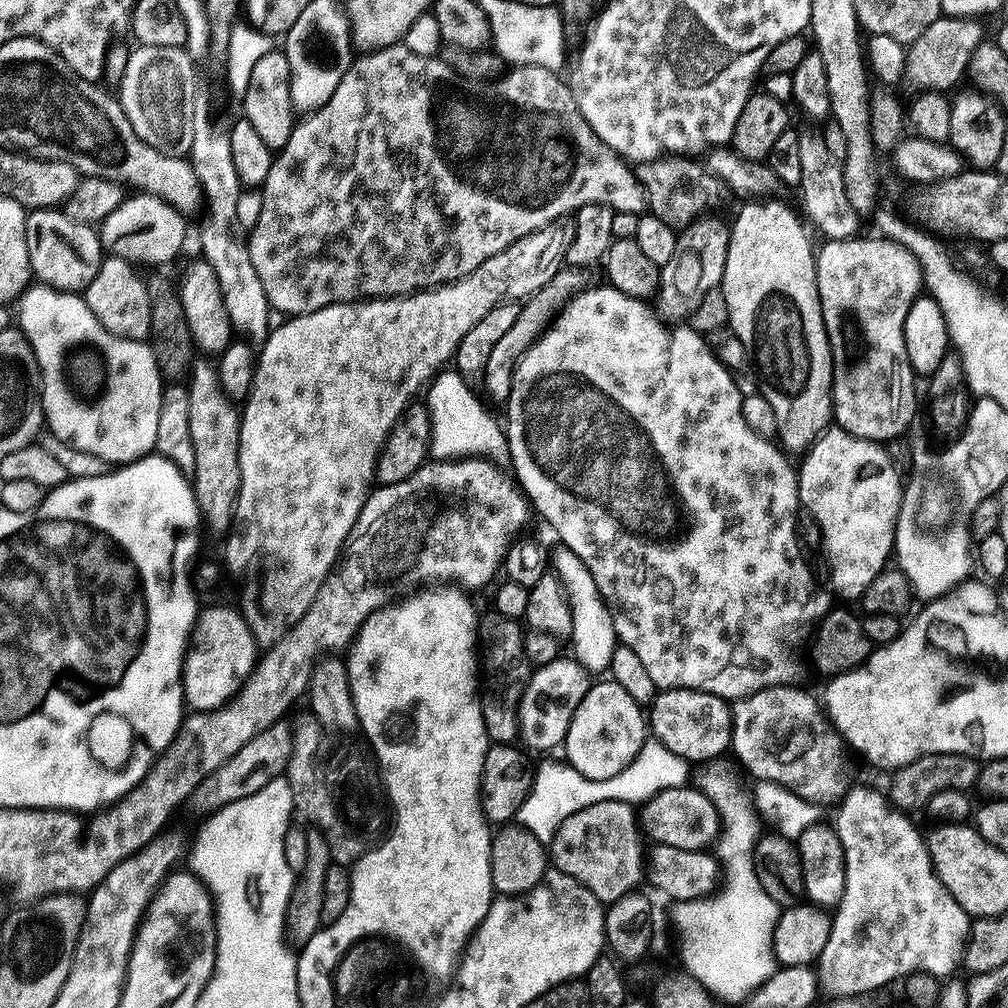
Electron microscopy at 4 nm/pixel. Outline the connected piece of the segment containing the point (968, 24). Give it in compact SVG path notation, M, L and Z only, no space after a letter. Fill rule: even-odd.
M941 15L935 20L915 44L911 45L906 52L906 68L909 73L920 72L921 85L932 90L955 89L960 75L968 72L968 63L972 61L974 50L979 44L985 43L984 28L981 21L966 16Z

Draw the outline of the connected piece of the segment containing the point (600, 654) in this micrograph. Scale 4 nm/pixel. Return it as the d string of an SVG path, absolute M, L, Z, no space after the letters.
M560 546L557 549L556 553L554 551L551 553L550 560L556 574L564 581L565 591L572 607L571 655L583 668L587 668L589 673L596 674L600 671L603 673L610 666L610 658L618 643L612 625L612 613L600 596L600 587L594 582L590 570L586 570L582 558L578 558L578 554L574 554L569 548Z

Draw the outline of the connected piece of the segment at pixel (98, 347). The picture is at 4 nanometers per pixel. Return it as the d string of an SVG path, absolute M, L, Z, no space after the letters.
M29 286L20 293L19 304L18 328L28 339L40 371L40 403L44 405L44 418L51 435L73 444L78 450L107 460L112 466L131 464L149 455L158 438L158 410L162 395L162 377L151 343L110 334L110 330L94 318L84 299L59 288Z

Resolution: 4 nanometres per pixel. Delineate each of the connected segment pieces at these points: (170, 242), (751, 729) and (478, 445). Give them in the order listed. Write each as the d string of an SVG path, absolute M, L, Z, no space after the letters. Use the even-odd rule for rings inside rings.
M132 195L124 199L118 210L114 210L114 214L110 214L104 223L99 225L103 251L122 258L133 266L170 263L184 244L185 213L180 212L175 205L161 196Z
M773 686L771 688L764 688L761 692L755 692L749 696L744 696L741 700L735 701L731 705L732 710L732 743L730 745L731 751L736 751L736 756L749 768L750 771L756 775L757 781L768 781L770 783L779 784L781 787L793 792L796 796L807 800L809 803L824 806L833 800L839 801L848 793L850 781L848 781L848 756L846 745L841 740L839 733L832 727L827 715L822 711L821 705L808 692L803 692L800 688L788 688L789 686Z
M444 370L432 382L432 389L426 397L428 413L432 416L431 455L442 460L487 458L493 462L503 461L508 456L505 429L501 425L499 428L480 405L479 398L468 389L469 381L455 370Z

